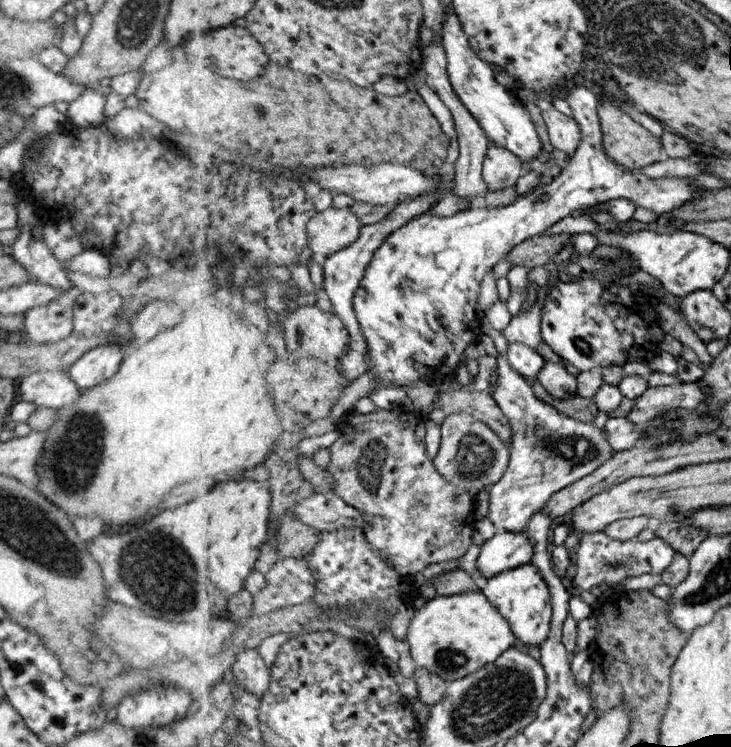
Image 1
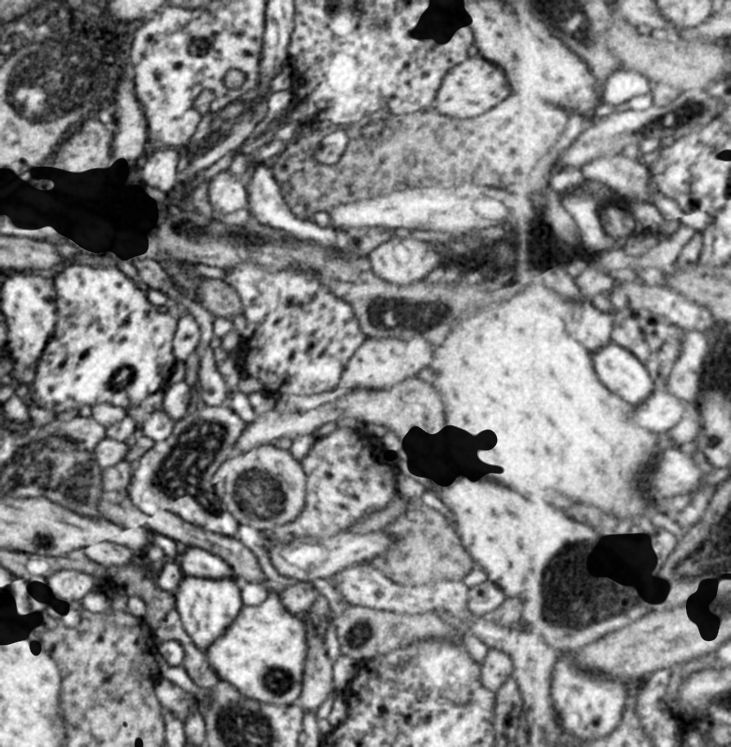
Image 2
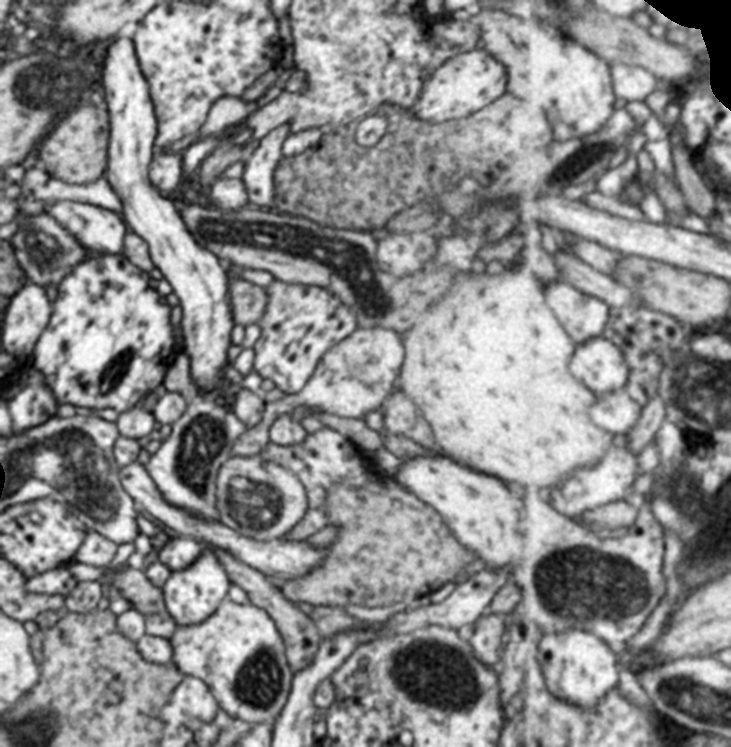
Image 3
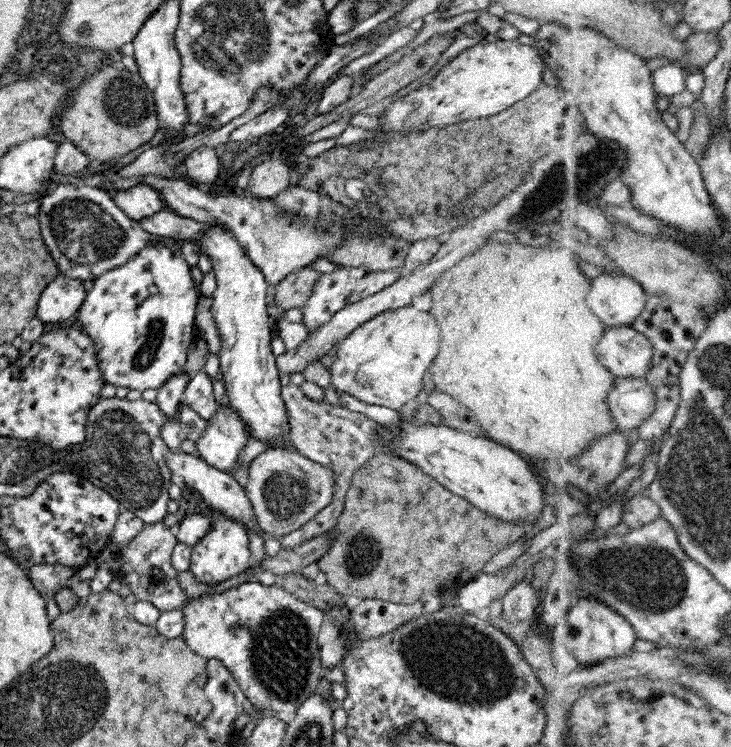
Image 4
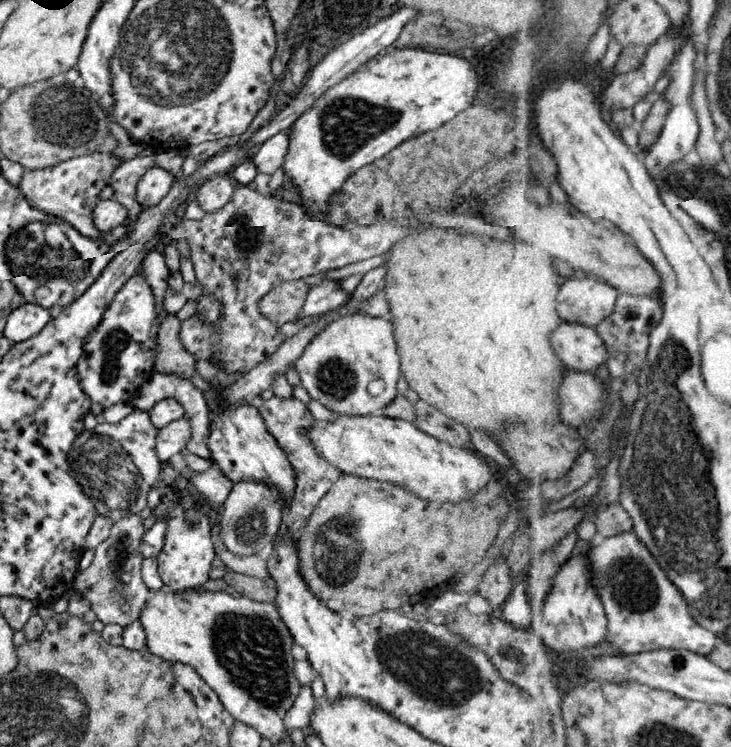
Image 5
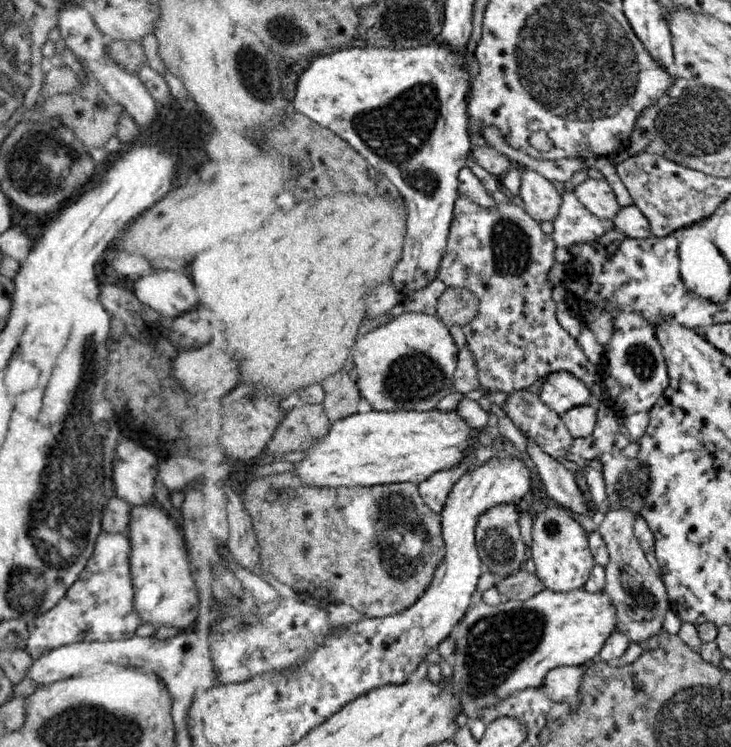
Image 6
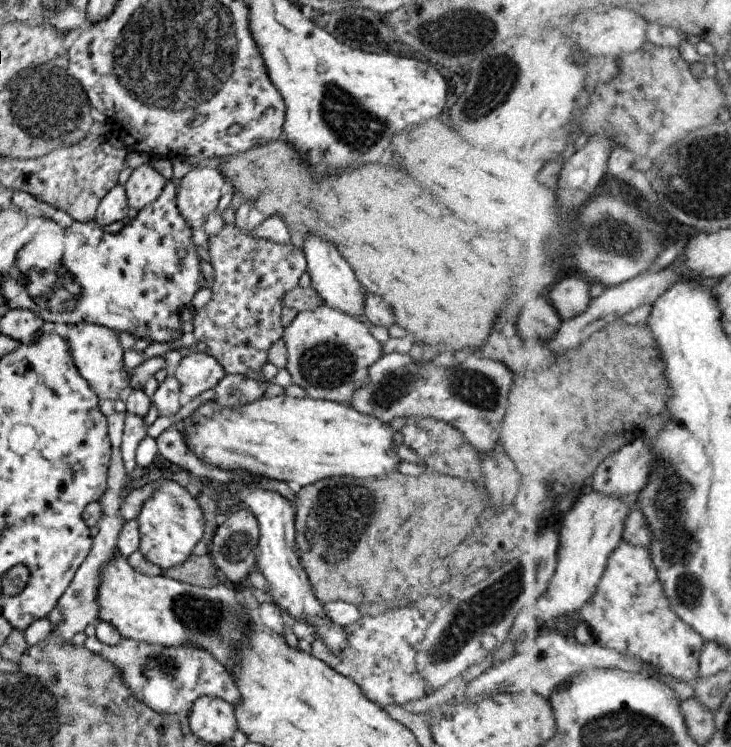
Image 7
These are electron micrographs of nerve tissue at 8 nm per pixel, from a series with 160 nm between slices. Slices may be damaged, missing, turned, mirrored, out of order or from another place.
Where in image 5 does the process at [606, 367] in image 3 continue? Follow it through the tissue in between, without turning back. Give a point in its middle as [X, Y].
[581, 346]

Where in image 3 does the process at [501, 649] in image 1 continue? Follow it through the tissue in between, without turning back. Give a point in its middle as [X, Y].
[238, 653]

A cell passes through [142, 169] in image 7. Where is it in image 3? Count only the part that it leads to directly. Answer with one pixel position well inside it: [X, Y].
[164, 171]

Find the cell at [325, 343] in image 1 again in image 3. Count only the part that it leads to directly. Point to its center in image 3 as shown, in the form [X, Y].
[353, 377]

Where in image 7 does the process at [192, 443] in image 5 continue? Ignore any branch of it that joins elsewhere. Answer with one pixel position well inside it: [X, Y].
[198, 372]

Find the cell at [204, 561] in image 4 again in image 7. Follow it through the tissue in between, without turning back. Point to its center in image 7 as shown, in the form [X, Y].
[170, 522]

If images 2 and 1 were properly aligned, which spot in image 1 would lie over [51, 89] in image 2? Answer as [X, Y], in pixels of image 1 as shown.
[670, 54]

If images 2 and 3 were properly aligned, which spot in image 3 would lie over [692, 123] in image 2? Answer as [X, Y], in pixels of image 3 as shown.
[699, 119]

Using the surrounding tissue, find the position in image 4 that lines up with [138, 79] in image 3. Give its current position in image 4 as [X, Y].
[182, 61]

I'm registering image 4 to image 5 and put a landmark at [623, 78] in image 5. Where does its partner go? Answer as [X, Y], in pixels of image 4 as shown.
[674, 72]

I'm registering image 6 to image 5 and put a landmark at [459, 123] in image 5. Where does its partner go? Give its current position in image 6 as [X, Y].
[287, 120]

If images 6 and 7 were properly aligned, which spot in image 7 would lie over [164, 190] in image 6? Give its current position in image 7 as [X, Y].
[586, 197]

